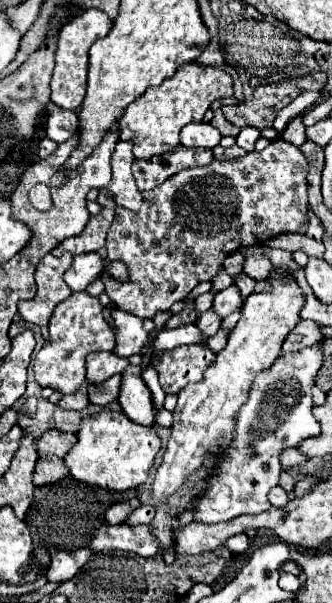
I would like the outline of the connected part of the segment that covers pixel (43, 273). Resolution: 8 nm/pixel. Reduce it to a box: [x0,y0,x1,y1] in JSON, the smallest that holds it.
[18,253,72,339]

